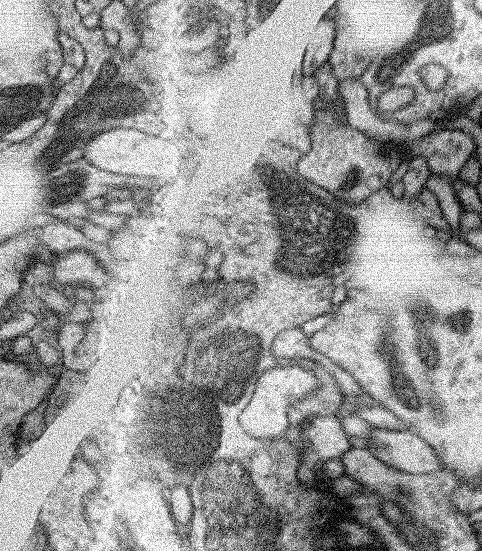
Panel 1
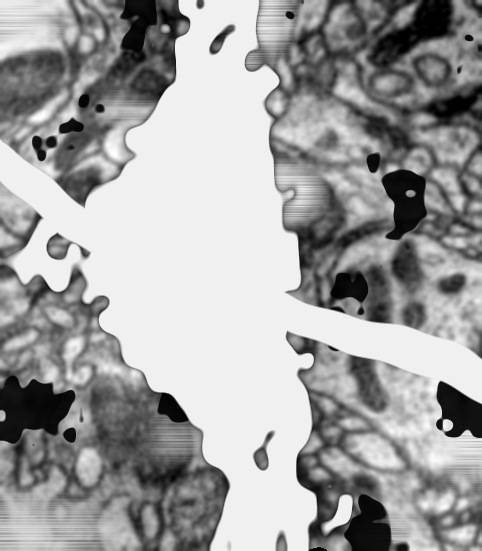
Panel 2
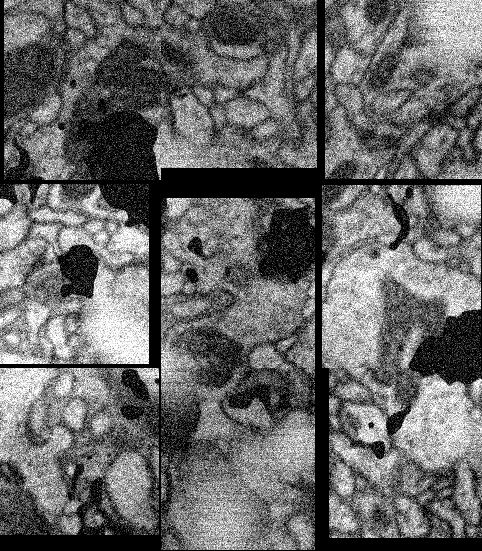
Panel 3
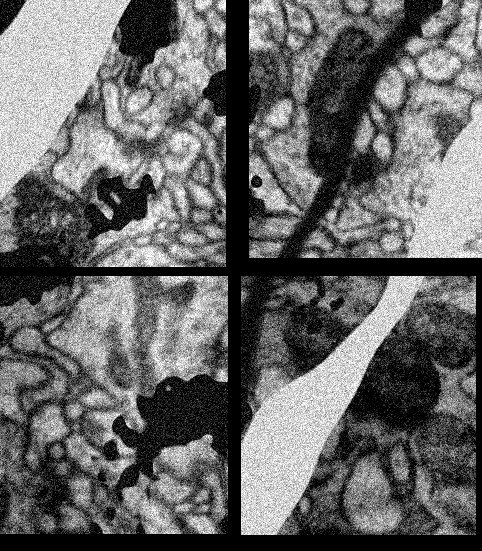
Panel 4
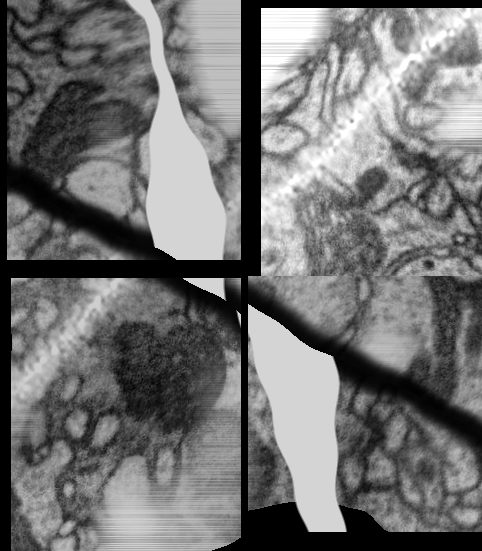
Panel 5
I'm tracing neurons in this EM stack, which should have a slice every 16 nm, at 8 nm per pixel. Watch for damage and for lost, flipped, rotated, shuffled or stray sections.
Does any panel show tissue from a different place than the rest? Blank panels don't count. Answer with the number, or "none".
none

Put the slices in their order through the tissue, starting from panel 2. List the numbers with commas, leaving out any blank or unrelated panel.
2, 1, 4, 5, 3

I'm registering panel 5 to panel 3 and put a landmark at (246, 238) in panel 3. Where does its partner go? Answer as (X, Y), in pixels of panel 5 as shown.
(297, 233)

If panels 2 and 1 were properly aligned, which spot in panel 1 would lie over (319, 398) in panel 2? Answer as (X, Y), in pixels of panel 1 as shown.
(338, 371)

